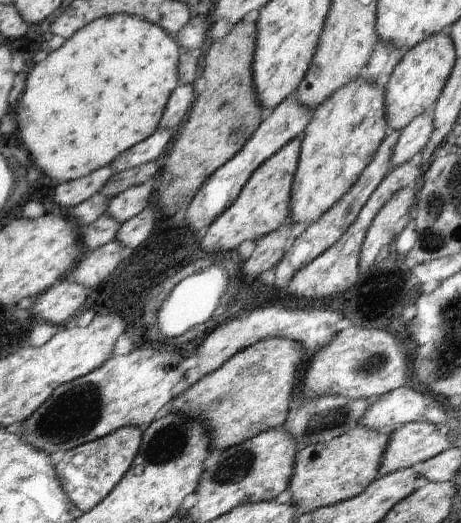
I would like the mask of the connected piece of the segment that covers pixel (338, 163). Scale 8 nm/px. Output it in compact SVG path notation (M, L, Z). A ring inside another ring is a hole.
M362 77L340 88L314 109L302 133L301 152L292 182L288 221L293 226L318 221L358 181L388 134L389 125L384 115L383 83L368 82Z

